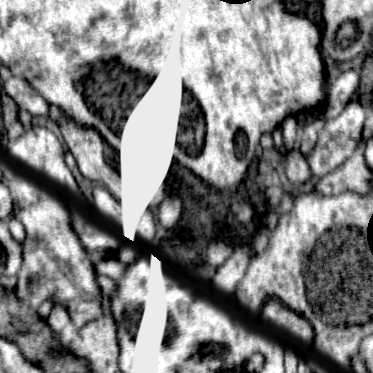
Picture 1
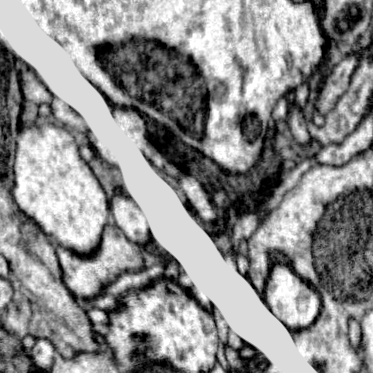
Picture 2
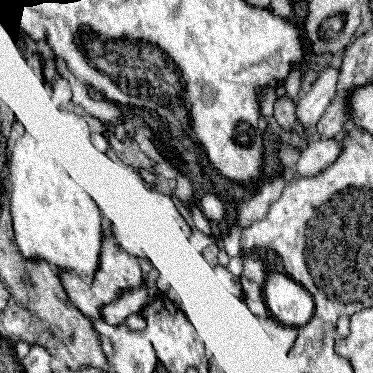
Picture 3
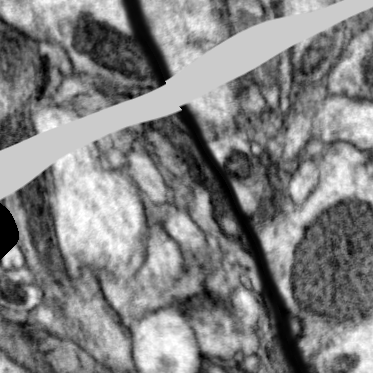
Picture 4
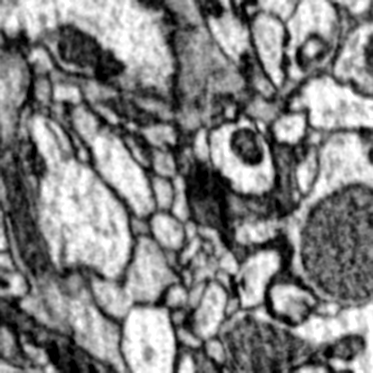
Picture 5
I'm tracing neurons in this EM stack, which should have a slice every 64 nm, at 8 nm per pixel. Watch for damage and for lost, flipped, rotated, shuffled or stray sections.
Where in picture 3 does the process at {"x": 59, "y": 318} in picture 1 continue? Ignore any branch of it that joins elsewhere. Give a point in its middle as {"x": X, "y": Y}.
{"x": 37, "y": 365}

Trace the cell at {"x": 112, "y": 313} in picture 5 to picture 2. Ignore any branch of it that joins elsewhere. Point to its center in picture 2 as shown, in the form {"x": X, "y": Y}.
{"x": 86, "y": 276}

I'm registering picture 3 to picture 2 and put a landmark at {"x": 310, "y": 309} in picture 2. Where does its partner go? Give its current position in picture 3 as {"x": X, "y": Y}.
{"x": 304, "y": 311}

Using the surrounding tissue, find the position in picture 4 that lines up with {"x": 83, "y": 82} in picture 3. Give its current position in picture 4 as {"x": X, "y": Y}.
{"x": 91, "y": 80}

